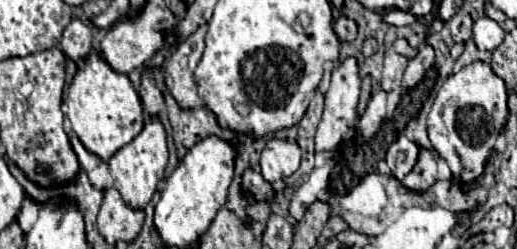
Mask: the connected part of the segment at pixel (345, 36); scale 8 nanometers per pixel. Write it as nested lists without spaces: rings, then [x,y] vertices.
[[[340,16],[334,22],[334,32],[342,42],[352,42],[356,38],[356,24],[354,24],[354,20],[350,20],[346,16]]]

